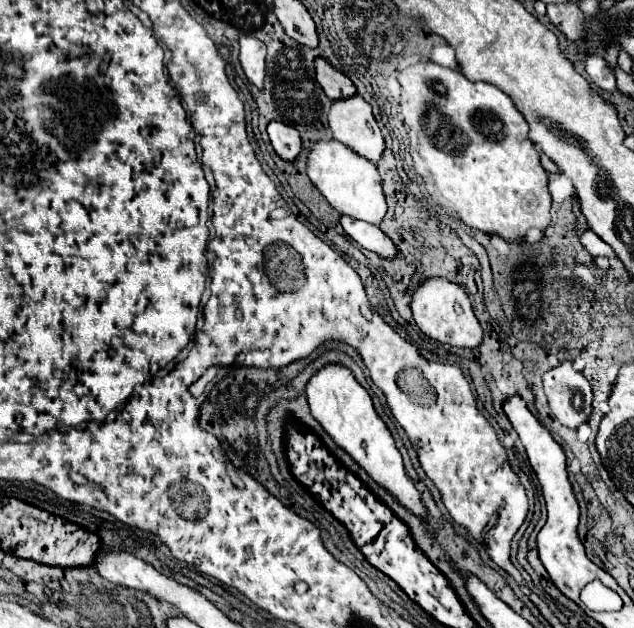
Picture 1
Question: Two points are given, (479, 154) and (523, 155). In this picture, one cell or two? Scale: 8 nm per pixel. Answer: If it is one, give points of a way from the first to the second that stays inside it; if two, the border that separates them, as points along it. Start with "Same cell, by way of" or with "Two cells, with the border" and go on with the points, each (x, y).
Same cell, by way of (501, 156)

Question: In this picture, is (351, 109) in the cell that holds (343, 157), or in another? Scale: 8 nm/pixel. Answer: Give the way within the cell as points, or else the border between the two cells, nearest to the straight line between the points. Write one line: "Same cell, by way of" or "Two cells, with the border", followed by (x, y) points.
Two cells, with the border (333, 139), (347, 145), (347, 148), (354, 150), (355, 154), (358, 154), (361, 158), (366, 158), (378, 167)

